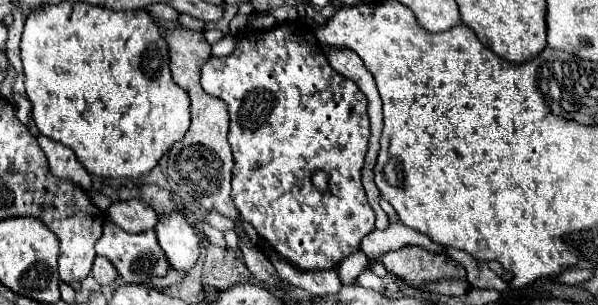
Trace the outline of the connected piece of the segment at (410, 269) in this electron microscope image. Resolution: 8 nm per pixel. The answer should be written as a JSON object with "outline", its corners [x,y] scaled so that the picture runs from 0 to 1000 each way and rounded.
{"outline":[[[692,803],[645,830],[639,862],[652,895],[679,915],[689,941],[702,941],[712,921],[779,915],[779,882],[749,836],[719,830],[709,810]]]}

